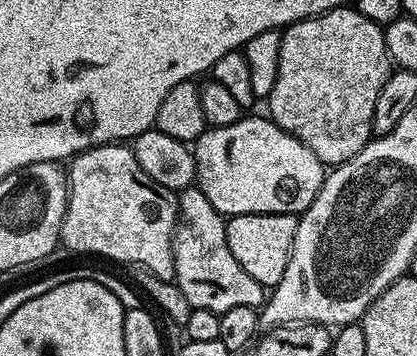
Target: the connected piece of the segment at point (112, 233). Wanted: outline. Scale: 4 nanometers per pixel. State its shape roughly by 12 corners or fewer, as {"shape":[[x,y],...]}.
{"shape":[[124,143],[71,158],[63,248],[175,278],[177,194]]}

